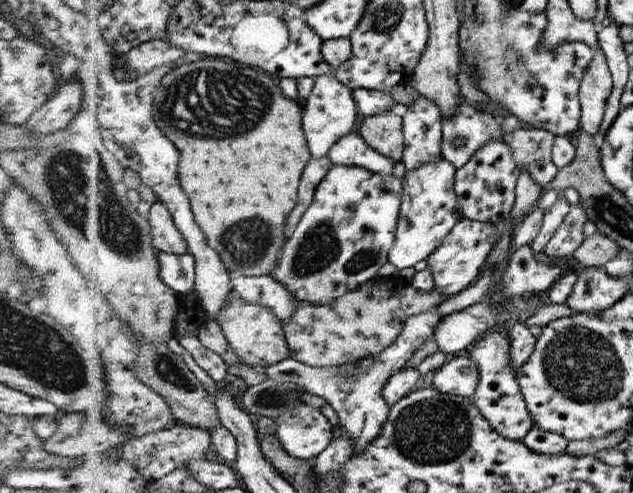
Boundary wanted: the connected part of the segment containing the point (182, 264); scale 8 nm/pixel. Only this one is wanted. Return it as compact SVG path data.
M161 251L161 276L164 282L176 289L178 294L195 290L197 283L197 260L194 254L170 254Z

